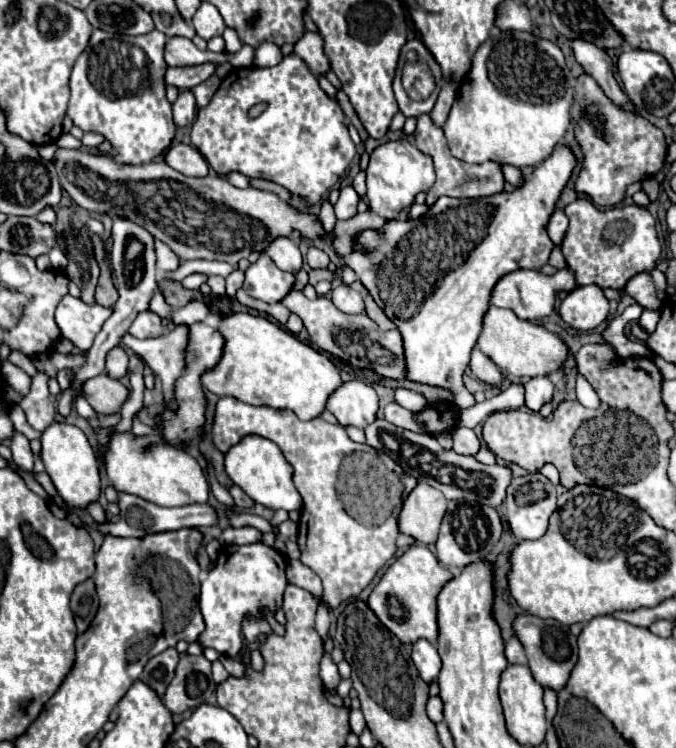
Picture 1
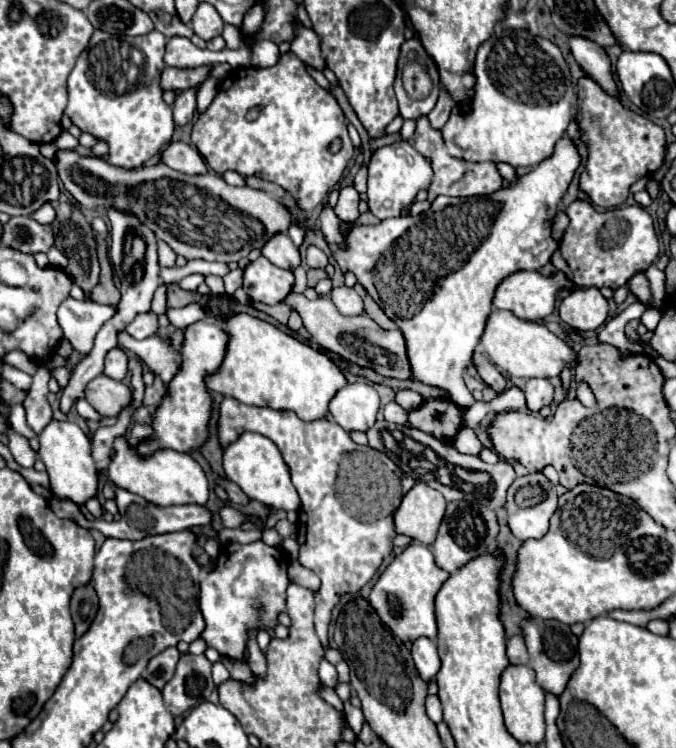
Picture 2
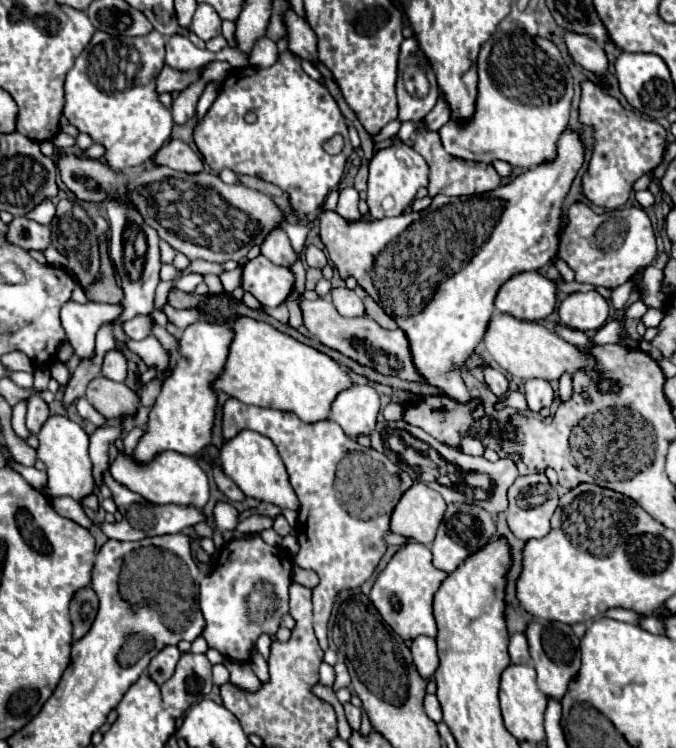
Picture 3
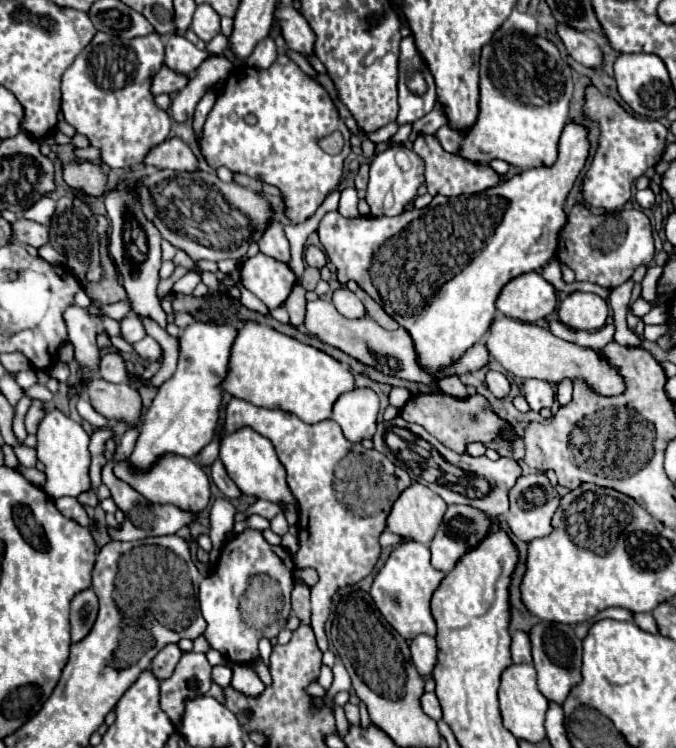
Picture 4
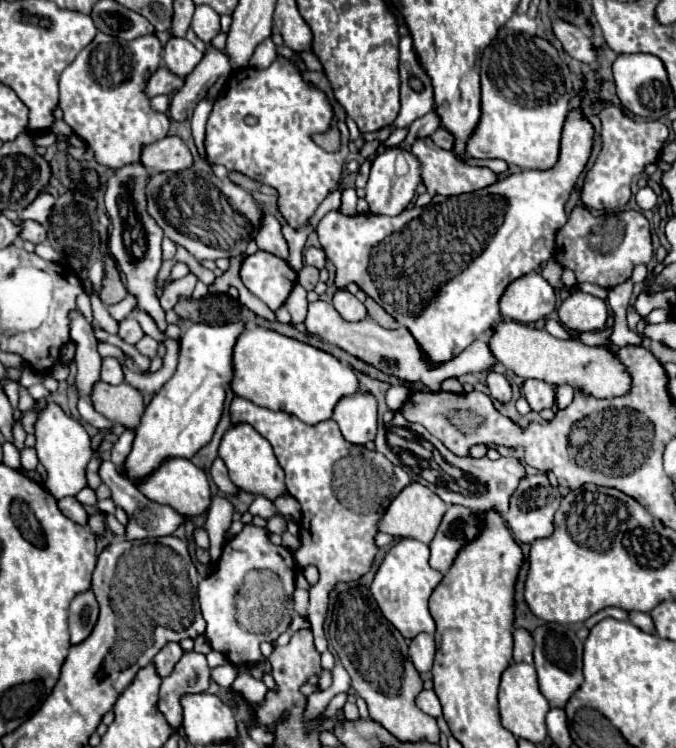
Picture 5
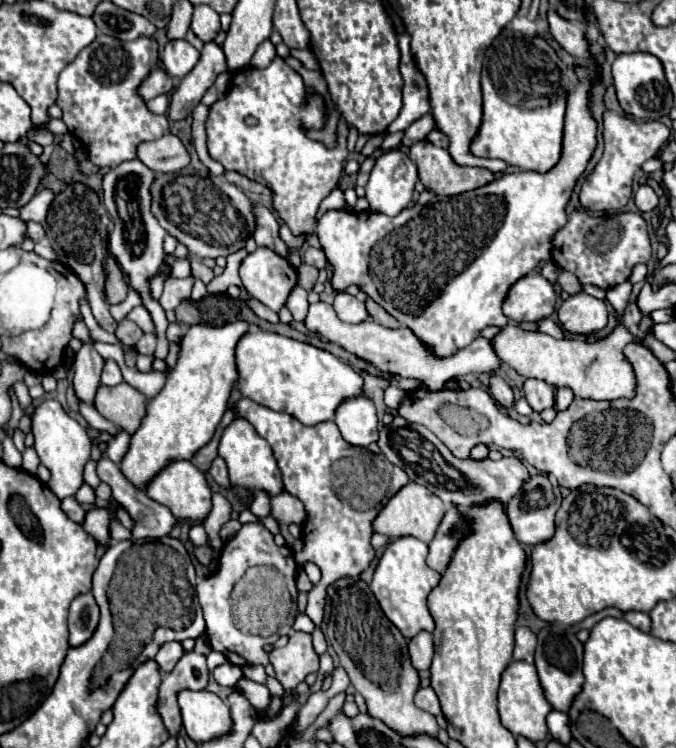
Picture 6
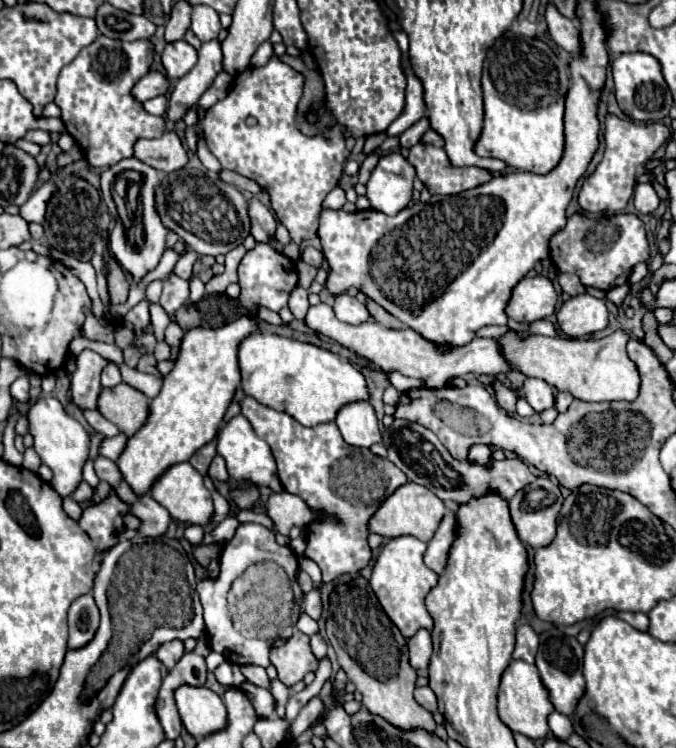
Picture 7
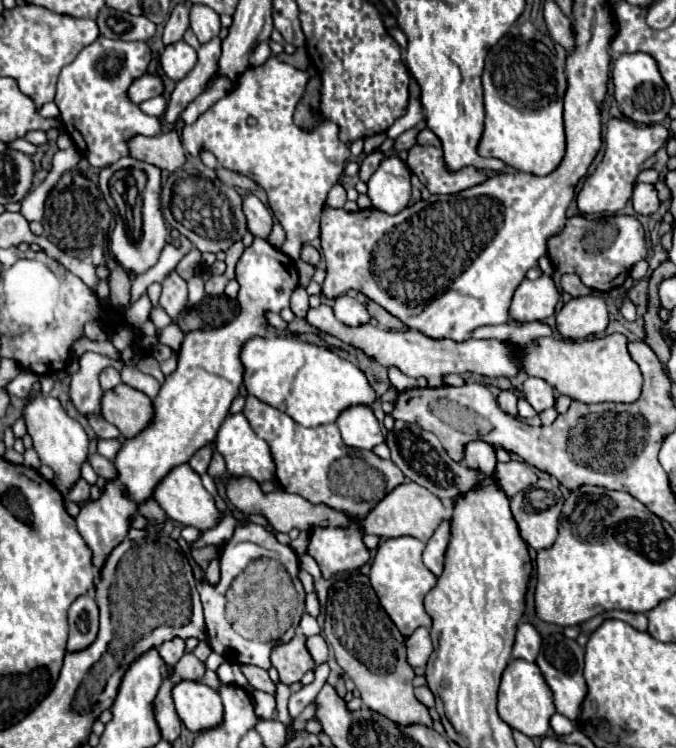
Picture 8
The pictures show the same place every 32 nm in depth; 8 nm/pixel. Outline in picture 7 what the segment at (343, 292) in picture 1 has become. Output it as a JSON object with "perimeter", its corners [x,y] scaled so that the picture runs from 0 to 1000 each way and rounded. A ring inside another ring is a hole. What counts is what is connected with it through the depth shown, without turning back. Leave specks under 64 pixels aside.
{"perimeter":[[[503,393],[497,396],[497,404],[494,404],[494,420],[503,430],[512,430],[512,433],[536,433],[547,425],[544,414],[538,406],[533,406],[527,398],[515,396],[515,393]]]}

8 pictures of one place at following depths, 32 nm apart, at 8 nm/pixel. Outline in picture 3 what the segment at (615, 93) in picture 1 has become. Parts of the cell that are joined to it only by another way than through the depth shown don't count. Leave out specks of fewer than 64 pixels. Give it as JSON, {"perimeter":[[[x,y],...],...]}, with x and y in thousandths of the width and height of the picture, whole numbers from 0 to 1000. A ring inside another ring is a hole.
{"perimeter":[[[834,40],[831,48],[834,48],[834,56],[840,61],[843,75],[858,88],[864,88],[867,94],[876,94],[885,102],[896,96],[896,91],[899,91],[896,72],[893,72],[891,61],[876,48],[870,48],[870,45],[852,45],[852,43],[840,43],[840,40]]]}

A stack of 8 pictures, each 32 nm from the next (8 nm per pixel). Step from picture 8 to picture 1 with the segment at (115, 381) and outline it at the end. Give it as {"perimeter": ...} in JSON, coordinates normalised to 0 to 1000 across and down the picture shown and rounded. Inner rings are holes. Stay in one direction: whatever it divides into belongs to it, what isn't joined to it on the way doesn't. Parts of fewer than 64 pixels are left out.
{"perimeter":[[[172,463],[157,476],[157,500],[163,505],[178,508],[180,503],[186,503],[186,497],[189,497],[189,473],[183,471],[180,463]]]}

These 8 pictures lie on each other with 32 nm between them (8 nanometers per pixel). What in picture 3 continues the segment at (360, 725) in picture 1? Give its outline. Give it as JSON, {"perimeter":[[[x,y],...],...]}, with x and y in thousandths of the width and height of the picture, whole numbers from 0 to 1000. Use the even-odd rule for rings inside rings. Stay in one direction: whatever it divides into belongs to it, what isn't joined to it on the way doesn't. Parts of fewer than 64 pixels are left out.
{"perimeter":[[[518,939],[509,941],[509,949],[512,949],[512,960],[515,960],[515,968],[521,973],[533,973],[533,947],[521,944]]]}

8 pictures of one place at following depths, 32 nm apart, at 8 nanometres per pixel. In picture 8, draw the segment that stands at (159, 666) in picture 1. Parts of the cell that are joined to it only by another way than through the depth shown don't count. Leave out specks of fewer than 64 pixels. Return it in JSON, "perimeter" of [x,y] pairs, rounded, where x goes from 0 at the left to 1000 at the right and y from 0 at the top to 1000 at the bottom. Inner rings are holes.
{"perimeter":[[[254,853],[254,856],[246,856],[243,861],[237,861],[237,864],[234,864],[234,872],[237,872],[237,877],[240,877],[240,882],[243,882],[246,888],[257,890],[257,888],[269,880],[272,866],[275,866],[275,856],[269,856],[269,853]]]}

